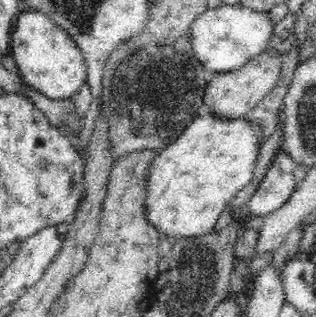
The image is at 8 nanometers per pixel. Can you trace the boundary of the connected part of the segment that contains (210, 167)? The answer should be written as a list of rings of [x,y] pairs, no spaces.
[[[208,110],[202,116],[195,116],[195,118],[193,118],[193,122],[183,130],[181,136],[178,136],[177,140],[174,140],[173,144],[161,149],[159,154],[156,157],[153,157],[153,160],[151,161],[146,176],[146,197],[144,202],[146,221],[153,225],[162,236],[169,237],[173,241],[178,238],[198,237],[199,235],[210,233],[214,230],[215,223],[219,216],[221,216],[221,212],[223,212],[226,206],[229,205],[229,202],[237,196],[237,192],[253,180],[253,169],[255,168],[257,156],[259,156],[259,149],[262,145],[262,130],[260,124],[250,122],[248,117],[243,116],[243,118],[221,120],[218,116],[215,116]]]

